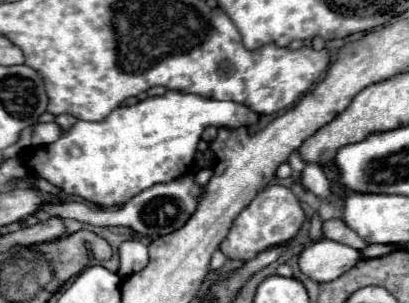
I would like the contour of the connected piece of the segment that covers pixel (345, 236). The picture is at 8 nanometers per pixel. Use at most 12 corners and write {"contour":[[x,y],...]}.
{"contour":[[343,220],[323,222],[323,234],[329,240],[361,248],[361,240]]}

